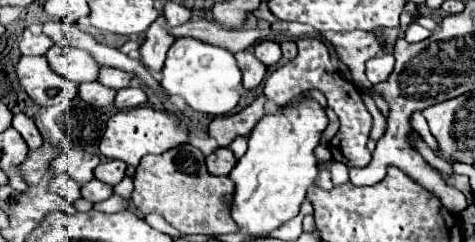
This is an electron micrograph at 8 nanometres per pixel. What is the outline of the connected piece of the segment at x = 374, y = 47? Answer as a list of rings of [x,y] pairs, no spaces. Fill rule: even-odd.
[[[382,29],[382,41],[372,31],[348,31],[348,33],[320,33],[324,39],[328,39],[336,51],[340,61],[350,69],[352,83],[356,83],[362,89],[370,89],[372,83],[368,83],[364,75],[364,63],[384,51],[386,45],[394,43],[398,39],[398,29]]]

